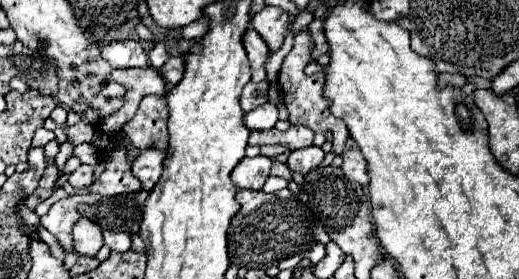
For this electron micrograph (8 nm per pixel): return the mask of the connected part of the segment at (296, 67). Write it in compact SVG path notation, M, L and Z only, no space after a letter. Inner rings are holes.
M308 28L300 30L296 36L294 36L294 48L292 52L284 58L282 62L282 68L280 68L280 74L278 74L278 84L282 88L282 96L284 96L284 104L290 112L290 124L300 124L300 126L306 126L306 128L312 128L314 132L326 132L330 130L334 140L334 152L336 154L342 154L344 150L344 144L348 140L348 128L344 124L344 120L340 118L334 118L328 110L328 100L324 98L324 72L318 72L318 74L312 74L312 76L306 76L304 68L308 66L308 62L312 60L312 48L314 48L314 42L312 42L312 34Z

